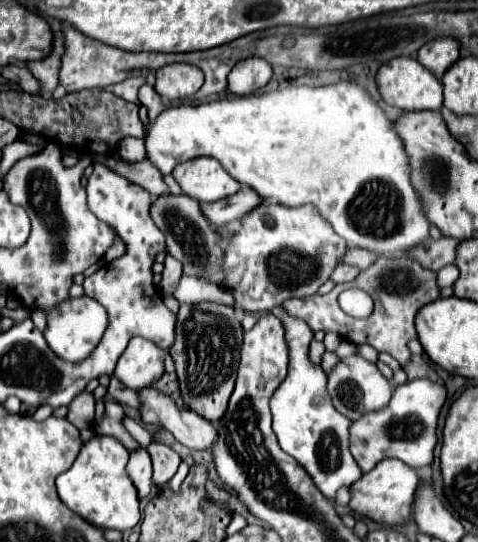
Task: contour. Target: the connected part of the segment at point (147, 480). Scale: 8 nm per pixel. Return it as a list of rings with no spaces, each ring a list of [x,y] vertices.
[[[139,447],[139,449],[133,449],[129,453],[129,463],[127,463],[127,475],[131,477],[131,481],[135,483],[137,491],[139,491],[139,497],[147,497],[153,489],[153,481],[151,481],[151,457],[147,453],[145,447]]]

